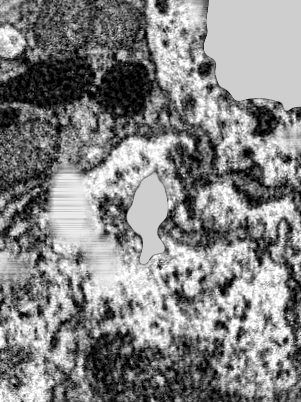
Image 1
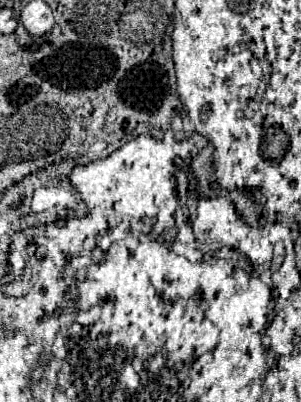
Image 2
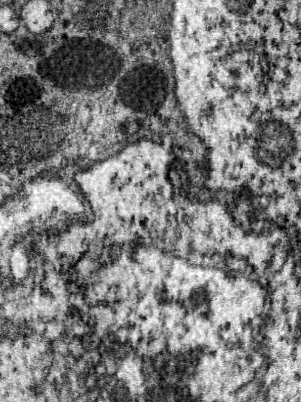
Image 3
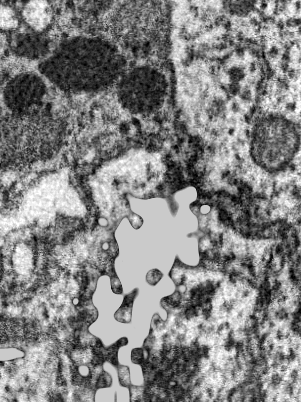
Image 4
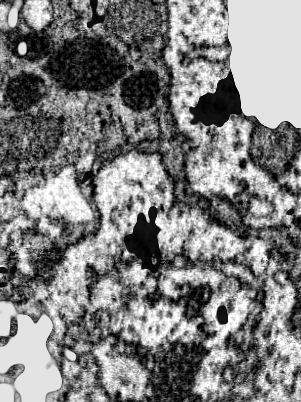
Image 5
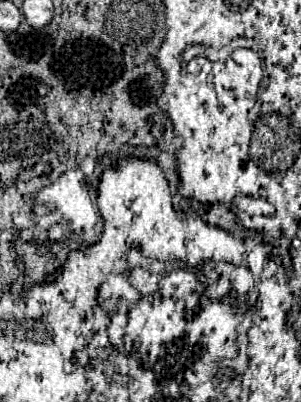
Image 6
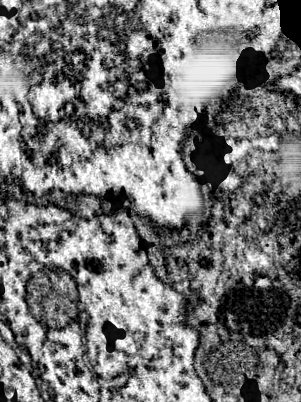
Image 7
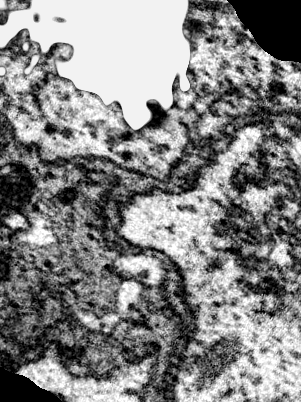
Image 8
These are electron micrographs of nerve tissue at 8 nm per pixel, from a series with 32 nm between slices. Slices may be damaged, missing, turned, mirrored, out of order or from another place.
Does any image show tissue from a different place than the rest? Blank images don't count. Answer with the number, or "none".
none

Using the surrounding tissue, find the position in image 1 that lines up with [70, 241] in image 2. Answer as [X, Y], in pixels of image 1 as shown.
[78, 254]

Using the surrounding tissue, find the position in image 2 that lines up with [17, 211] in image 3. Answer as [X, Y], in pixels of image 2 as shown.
[17, 211]

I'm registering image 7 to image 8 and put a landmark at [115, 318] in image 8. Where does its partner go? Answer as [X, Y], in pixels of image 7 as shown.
[258, 143]

